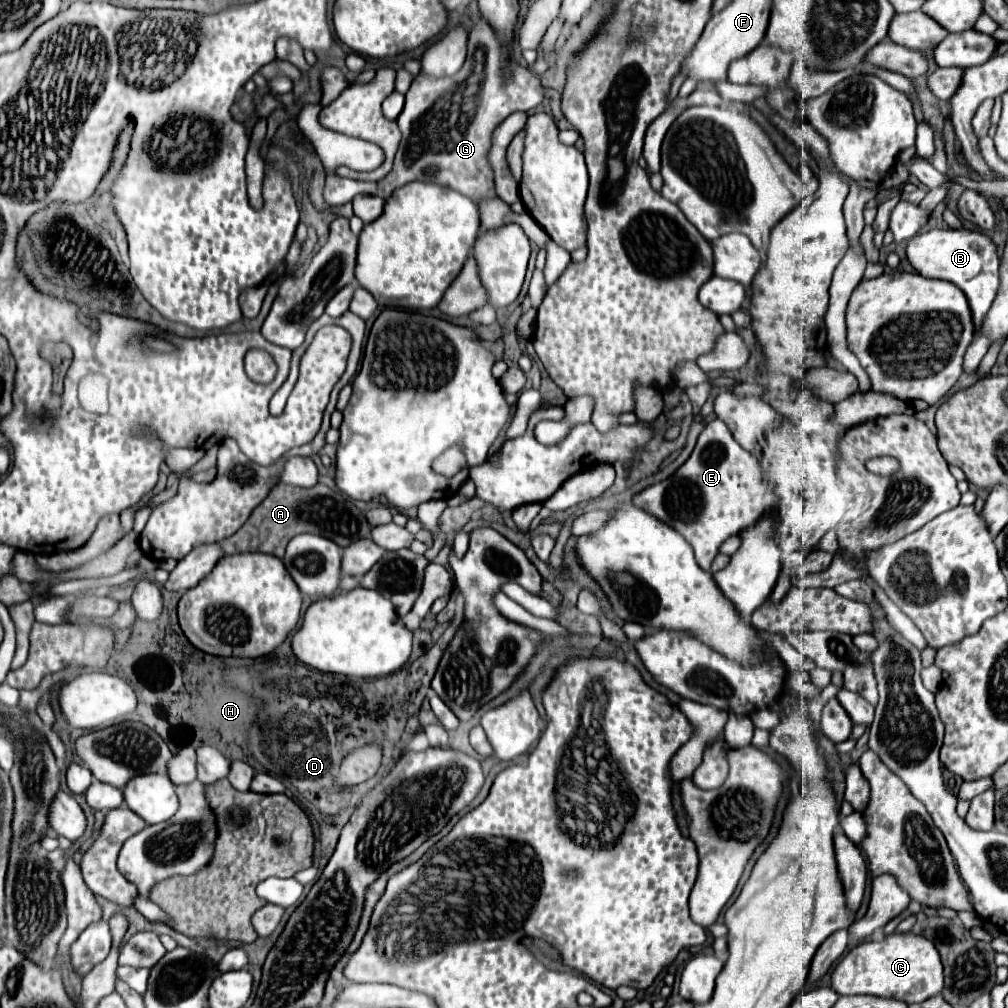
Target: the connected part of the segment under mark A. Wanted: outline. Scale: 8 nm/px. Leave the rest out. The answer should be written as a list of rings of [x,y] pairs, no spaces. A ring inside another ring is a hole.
[[[322,483],[312,489],[292,489],[292,485],[276,485],[268,497],[252,511],[250,519],[242,525],[240,531],[220,541],[226,553],[270,553],[278,559],[284,557],[286,543],[298,533],[316,533],[336,541],[340,547],[348,547],[350,543],[370,537],[372,527],[368,525],[364,513],[350,501],[342,497],[334,497],[334,491]]]

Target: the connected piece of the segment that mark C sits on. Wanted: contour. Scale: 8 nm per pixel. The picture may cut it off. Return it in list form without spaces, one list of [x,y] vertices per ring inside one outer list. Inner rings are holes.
[[[892,933],[882,941],[864,941],[848,951],[832,973],[838,995],[880,995],[906,1003],[922,1003],[944,989],[944,967],[938,949],[922,935]]]

